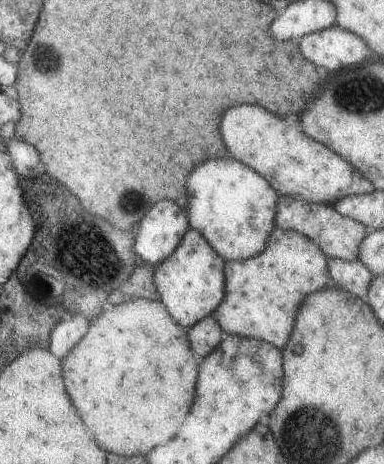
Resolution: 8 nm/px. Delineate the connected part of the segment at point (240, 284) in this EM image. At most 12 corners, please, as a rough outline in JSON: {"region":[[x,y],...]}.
{"region":[[276,227],[264,251],[224,261],[211,316],[282,351],[327,257]]}

